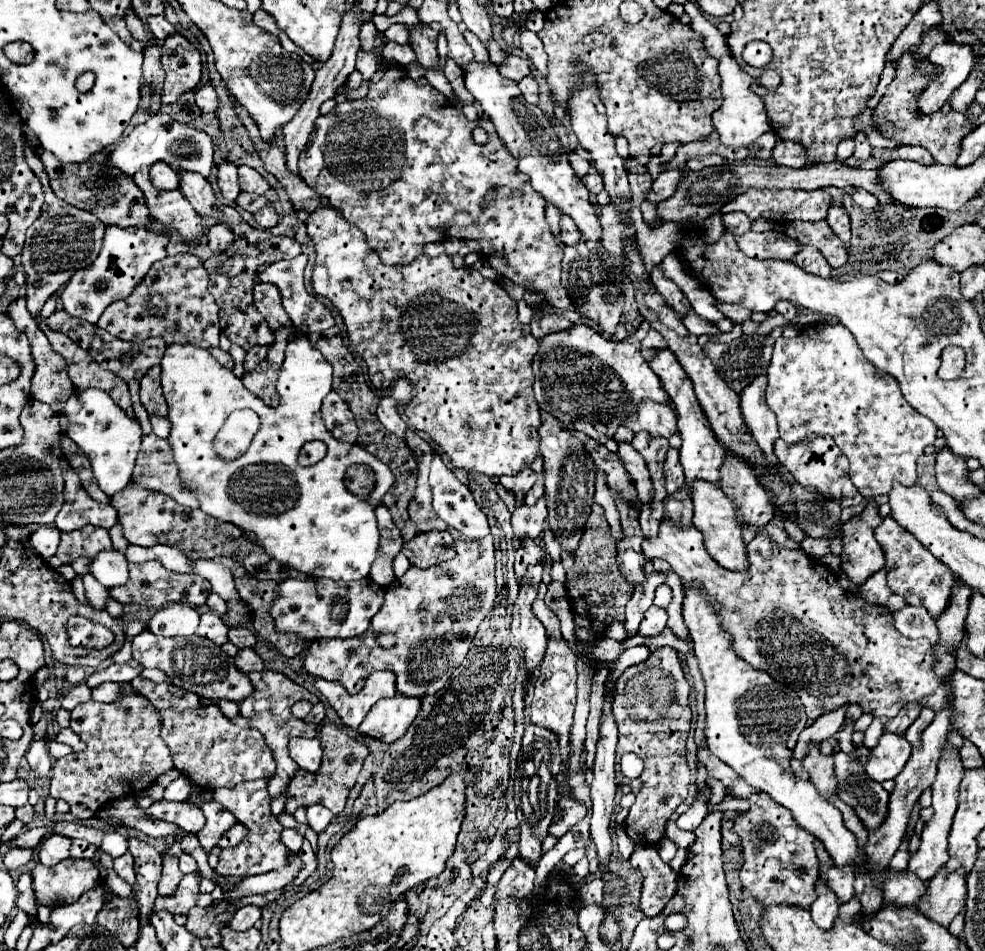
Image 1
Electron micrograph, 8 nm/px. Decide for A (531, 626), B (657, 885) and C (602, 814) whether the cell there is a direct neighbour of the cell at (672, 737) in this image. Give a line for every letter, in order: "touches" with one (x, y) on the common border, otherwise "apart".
A: apart
B: touches (644, 844)
C: touches (614, 720)

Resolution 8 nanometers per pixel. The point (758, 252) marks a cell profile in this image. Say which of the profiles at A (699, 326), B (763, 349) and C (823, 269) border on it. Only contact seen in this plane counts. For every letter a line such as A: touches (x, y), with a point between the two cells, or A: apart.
A: apart
B: apart
C: touches (797, 252)

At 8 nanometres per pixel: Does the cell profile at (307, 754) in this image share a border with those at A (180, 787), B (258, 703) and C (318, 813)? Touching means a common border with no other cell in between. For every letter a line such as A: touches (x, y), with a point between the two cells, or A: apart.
A: apart
B: touches (288, 749)
C: apart

